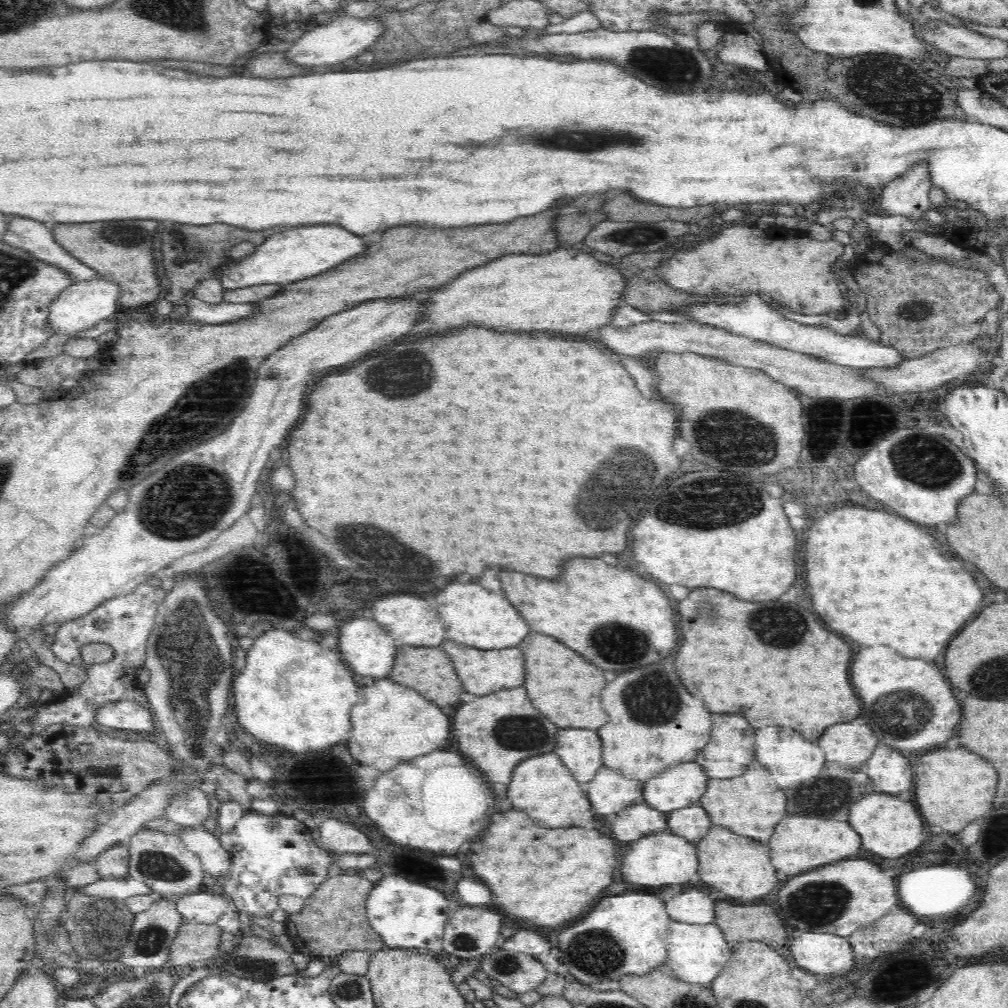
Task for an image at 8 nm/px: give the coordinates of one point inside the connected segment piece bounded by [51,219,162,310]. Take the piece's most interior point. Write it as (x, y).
(121, 251)

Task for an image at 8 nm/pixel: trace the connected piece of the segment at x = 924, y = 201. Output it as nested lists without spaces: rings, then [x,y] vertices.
[[[925,162],[912,166],[886,185],[875,195],[872,211],[877,209],[880,210],[878,214],[918,220],[932,208],[928,199],[932,183]]]

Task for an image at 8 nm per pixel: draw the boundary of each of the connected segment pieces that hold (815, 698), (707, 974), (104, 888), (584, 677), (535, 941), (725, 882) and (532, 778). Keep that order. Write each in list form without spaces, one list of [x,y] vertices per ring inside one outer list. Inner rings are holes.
[[[698,587],[679,602],[678,614],[682,642],[676,654],[676,672],[688,692],[702,698],[710,712],[742,714],[754,728],[790,726],[812,742],[818,740],[828,726],[860,716],[860,700],[856,698],[848,678],[848,666],[852,658],[850,646],[842,642],[840,636],[828,632],[818,622],[818,618],[812,612],[804,610],[800,604],[782,600],[752,604],[715,588]],[[698,602],[712,604],[712,608],[718,612],[718,618],[712,624],[704,622],[704,618],[696,614],[696,608],[700,606]]]
[[[686,922],[668,923],[668,937],[664,944],[667,948],[667,960],[664,964],[670,966],[673,973],[692,984],[709,984],[724,970],[730,960],[730,944],[726,944],[724,934],[714,924],[686,924]]]
[[[131,877],[124,879],[102,879],[94,882],[94,884],[71,888],[71,890],[66,893],[67,906],[76,894],[110,900],[118,899],[120,901],[124,901],[126,898],[135,895],[154,895],[152,888],[148,887],[145,883],[133,880]]]
[[[531,632],[518,644],[526,657],[526,690],[538,712],[548,716],[562,728],[586,728],[598,730],[608,722],[606,712],[600,706],[600,692],[606,686],[604,672],[586,662],[580,654],[544,633]]]
[[[507,930],[507,939],[502,944],[501,949],[532,955],[550,973],[556,972],[561,967],[560,958],[556,953],[557,947],[555,943],[548,942],[544,936],[540,936],[536,932],[530,932],[530,930],[520,930],[514,936],[510,936]]]
[[[711,825],[702,842],[696,842],[698,862],[700,862],[698,874],[702,882],[718,888],[726,896],[730,896],[736,904],[746,904],[774,890],[778,886],[778,878],[776,870],[770,864],[770,848],[752,838],[736,836],[730,830],[723,826]]]
[[[555,752],[534,756],[520,762],[508,786],[508,798],[516,808],[522,808],[524,812],[528,812],[532,820],[540,822],[542,828],[586,826],[586,822],[594,818],[585,786],[574,778],[570,769],[556,756]]]

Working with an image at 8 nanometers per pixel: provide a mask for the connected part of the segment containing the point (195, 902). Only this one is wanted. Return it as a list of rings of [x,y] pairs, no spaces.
[[[203,889],[175,899],[178,913],[185,921],[214,924],[233,907],[231,902],[216,890]]]

